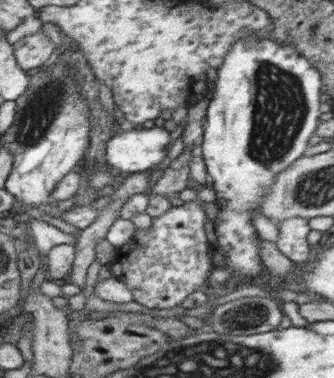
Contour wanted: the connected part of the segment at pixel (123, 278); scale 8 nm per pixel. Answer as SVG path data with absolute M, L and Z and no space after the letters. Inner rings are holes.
M198 198L185 202L181 206L173 206L160 217L153 218L150 231L145 232L136 228L134 237L126 245L117 249L117 254L107 267L111 270L113 277L131 291L133 300L137 303L154 310L181 305L181 302L191 293L204 289L208 281L207 277L213 269L214 251L207 241L205 221L207 221L207 215Z

